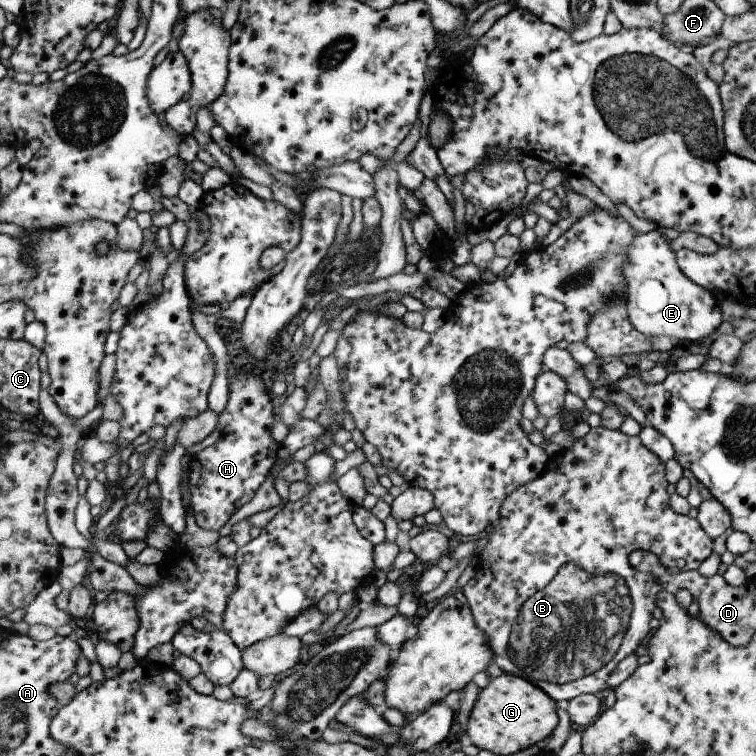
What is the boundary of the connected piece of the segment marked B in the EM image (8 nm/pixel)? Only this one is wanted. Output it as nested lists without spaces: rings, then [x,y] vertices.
[[[598,425],[591,428],[584,437],[574,441],[569,448],[560,449],[541,476],[531,480],[530,483],[523,484],[511,496],[507,496],[506,502],[502,506],[501,520],[499,520],[498,525],[490,530],[489,544],[479,555],[476,573],[462,588],[479,628],[483,632],[487,632],[487,636],[490,637],[490,646],[495,650],[495,664],[503,673],[515,674],[519,672],[525,675],[527,679],[536,682],[556,701],[570,701],[577,699],[582,694],[589,693],[599,695],[599,690],[605,688],[605,680],[609,678],[611,670],[627,654],[635,653],[635,648],[639,646],[639,642],[649,632],[647,622],[651,620],[651,610],[655,606],[653,596],[661,590],[655,576],[641,573],[638,569],[635,569],[630,564],[629,556],[634,551],[647,551],[649,554],[655,555],[661,568],[665,568],[667,572],[676,573],[697,570],[699,564],[712,553],[714,540],[711,540],[707,533],[703,532],[697,519],[689,518],[687,515],[675,514],[671,510],[665,489],[667,484],[664,463],[641,444],[638,435],[629,436],[619,430],[611,430]]]

